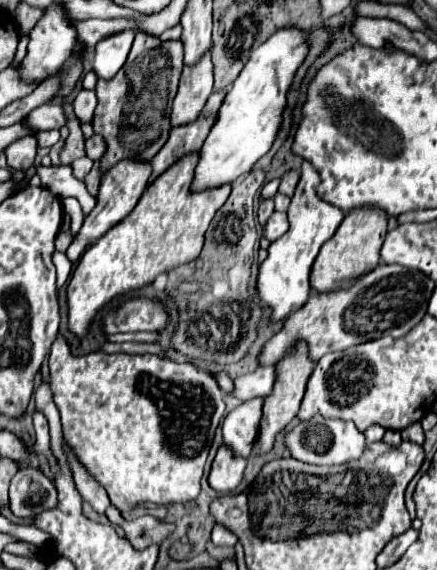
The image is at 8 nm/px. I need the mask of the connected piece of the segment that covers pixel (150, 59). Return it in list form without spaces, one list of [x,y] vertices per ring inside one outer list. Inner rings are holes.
[[[137,33],[127,63],[121,71],[105,81],[97,81],[97,109],[93,117],[93,129],[107,141],[107,153],[101,159],[101,171],[105,173],[121,159],[151,161],[153,155],[165,145],[171,123],[169,113],[177,93],[177,83],[183,69],[181,41],[161,43],[157,37]],[[133,87],[139,89],[139,99],[131,99]]]

